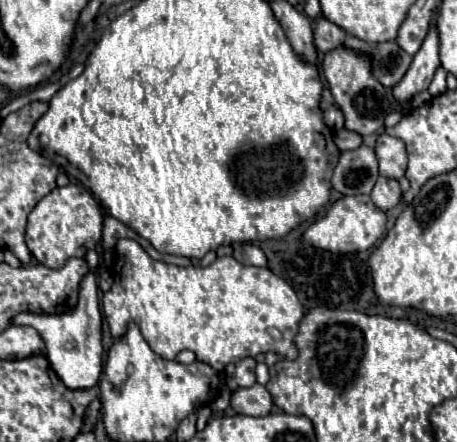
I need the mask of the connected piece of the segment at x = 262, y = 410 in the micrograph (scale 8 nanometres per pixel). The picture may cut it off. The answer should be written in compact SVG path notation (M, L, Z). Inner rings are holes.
M256 383L252 387L240 387L238 391L234 391L230 405L240 415L262 417L262 415L270 413L272 397L270 397L270 393L266 391L264 385Z

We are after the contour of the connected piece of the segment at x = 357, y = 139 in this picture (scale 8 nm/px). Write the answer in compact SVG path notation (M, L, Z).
M340 129L336 135L334 135L334 143L340 151L348 151L348 149L356 149L362 145L362 137L354 131L348 131L348 129Z

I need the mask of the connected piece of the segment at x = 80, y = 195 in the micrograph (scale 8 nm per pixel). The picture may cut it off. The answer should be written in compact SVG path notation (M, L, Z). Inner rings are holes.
M80 185L56 187L28 215L26 245L32 257L50 269L60 269L70 257L84 257L102 237L102 211L96 199Z

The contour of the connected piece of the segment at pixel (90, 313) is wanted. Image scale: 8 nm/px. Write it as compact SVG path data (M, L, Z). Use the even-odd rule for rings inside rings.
M98 265L96 271L88 271L82 279L78 305L70 313L62 315L34 315L34 313L20 313L14 317L14 325L30 325L34 327L40 337L46 343L46 357L52 365L52 369L58 373L58 377L64 381L70 389L82 389L82 387L94 387L100 379L102 371L102 315L98 305L98 285L96 277L104 271L104 265ZM74 341L76 349L66 351L64 343Z

